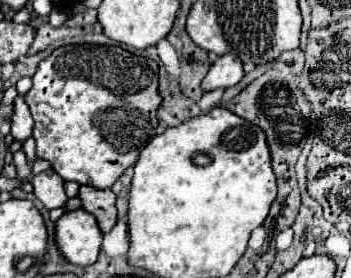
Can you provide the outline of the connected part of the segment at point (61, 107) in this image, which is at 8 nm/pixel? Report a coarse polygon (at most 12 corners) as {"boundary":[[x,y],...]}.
{"boundary":[[52,51],[24,95],[38,157],[110,189],[156,135],[158,63]]}

